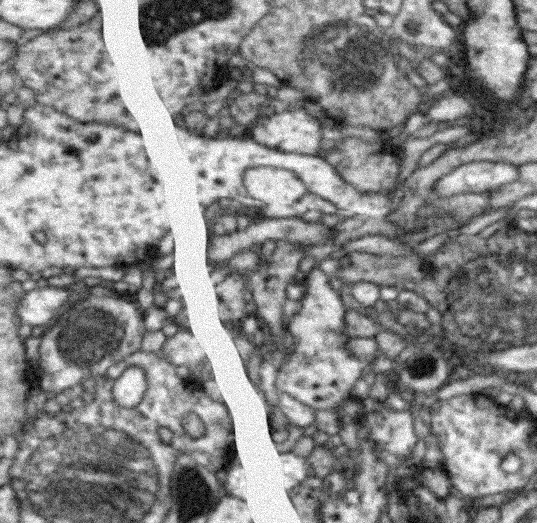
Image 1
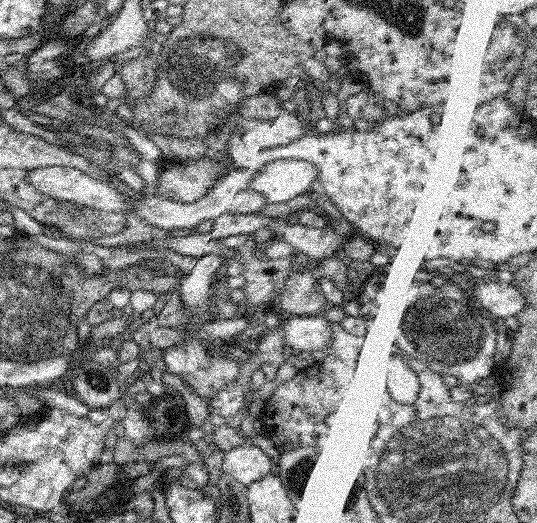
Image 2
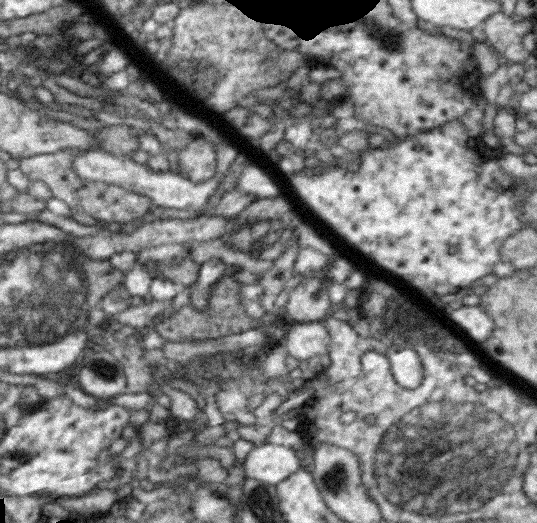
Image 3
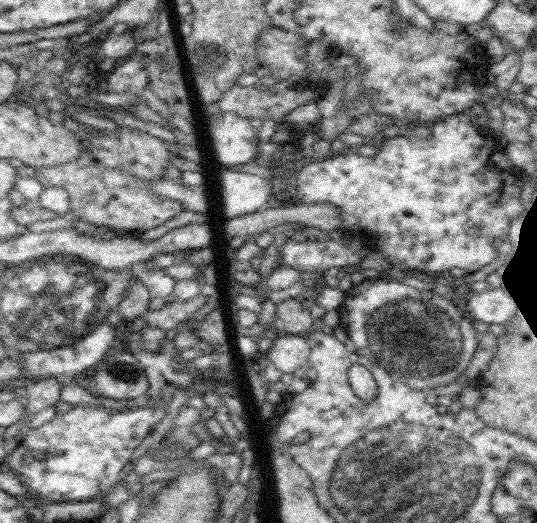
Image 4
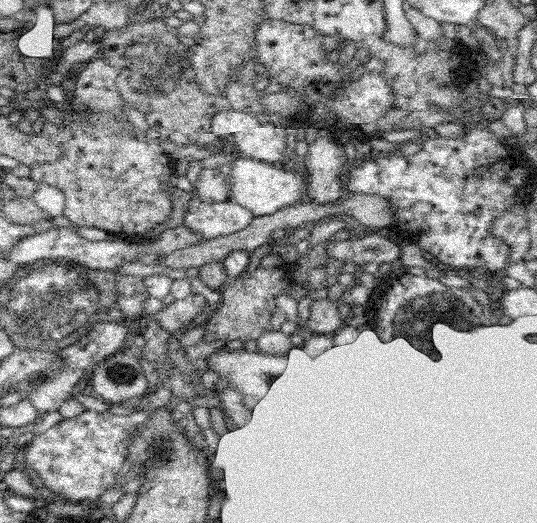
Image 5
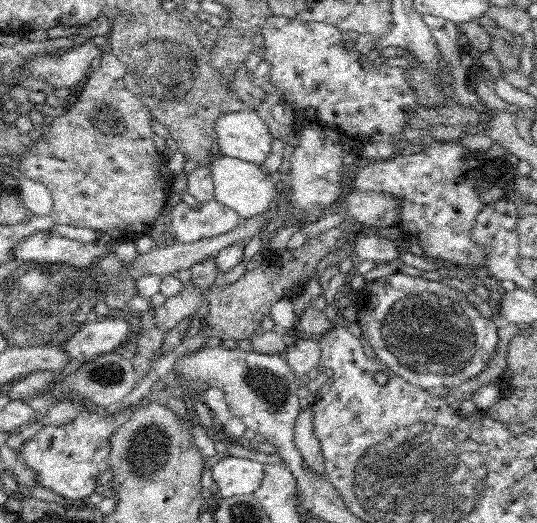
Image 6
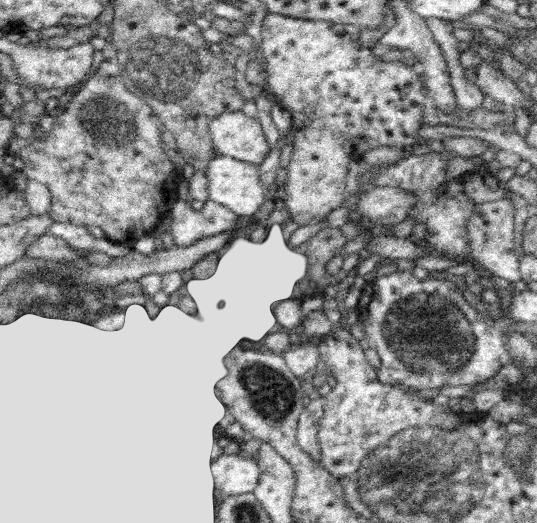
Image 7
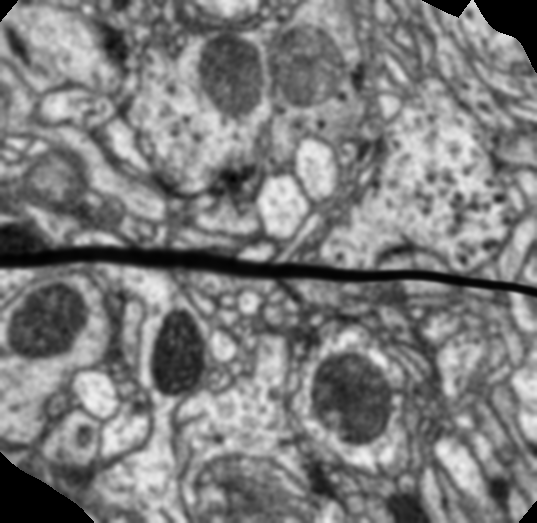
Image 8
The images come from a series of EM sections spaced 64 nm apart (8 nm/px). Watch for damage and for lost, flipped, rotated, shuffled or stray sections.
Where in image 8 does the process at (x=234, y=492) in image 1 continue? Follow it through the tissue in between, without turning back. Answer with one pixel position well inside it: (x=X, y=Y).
(x=96, y=391)

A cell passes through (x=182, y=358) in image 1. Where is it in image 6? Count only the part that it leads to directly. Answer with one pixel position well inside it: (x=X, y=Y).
(x=304, y=355)

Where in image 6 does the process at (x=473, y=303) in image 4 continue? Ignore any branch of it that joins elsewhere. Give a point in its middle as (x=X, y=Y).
(x=524, y=307)

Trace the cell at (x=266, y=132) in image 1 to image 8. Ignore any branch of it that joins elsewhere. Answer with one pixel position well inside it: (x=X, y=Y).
(x=314, y=163)

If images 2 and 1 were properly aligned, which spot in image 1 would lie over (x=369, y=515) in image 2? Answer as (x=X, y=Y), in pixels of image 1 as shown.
(x=168, y=521)

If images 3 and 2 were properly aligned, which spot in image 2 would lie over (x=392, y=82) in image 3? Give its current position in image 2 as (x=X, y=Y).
(x=411, y=59)

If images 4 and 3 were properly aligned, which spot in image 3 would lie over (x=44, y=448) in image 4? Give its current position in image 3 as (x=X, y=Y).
(x=26, y=449)

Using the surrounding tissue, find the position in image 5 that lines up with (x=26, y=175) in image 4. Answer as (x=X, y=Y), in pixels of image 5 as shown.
(x=22, y=177)

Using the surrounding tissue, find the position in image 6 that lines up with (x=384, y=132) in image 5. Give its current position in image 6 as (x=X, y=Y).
(x=373, y=132)

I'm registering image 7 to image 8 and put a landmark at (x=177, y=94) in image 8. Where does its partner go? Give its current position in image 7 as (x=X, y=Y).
(x=80, y=170)

